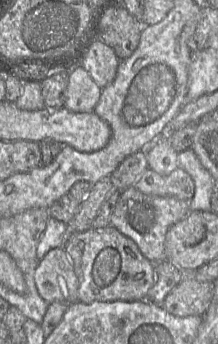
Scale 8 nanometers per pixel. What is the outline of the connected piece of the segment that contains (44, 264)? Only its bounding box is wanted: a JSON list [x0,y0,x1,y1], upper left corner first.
[34,247,78,304]

